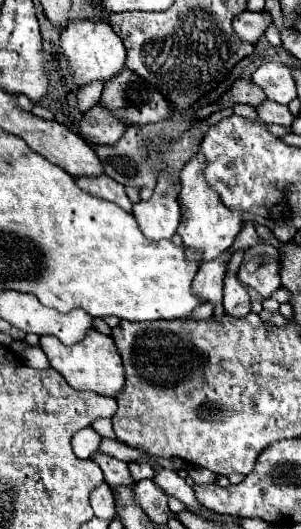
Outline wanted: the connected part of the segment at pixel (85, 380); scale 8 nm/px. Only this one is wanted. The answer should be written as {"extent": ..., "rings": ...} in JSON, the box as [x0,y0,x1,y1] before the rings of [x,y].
{"extent":[40,329,124,397],"rings":[[[88,329],[86,337],[76,345],[64,345],[52,335],[40,337],[40,347],[46,353],[50,367],[54,367],[70,387],[78,391],[94,391],[98,395],[116,397],[120,389],[124,387],[124,371],[122,371],[122,359],[120,353],[112,341],[112,337],[98,333],[96,329]]]}

